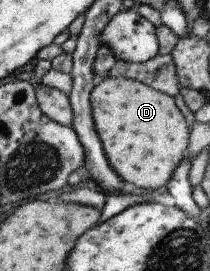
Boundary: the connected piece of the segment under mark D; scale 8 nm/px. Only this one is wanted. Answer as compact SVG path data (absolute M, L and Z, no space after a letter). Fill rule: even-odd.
M118 76L96 80L88 101L106 161L120 180L147 192L165 187L188 145L187 124L173 97L145 83Z

